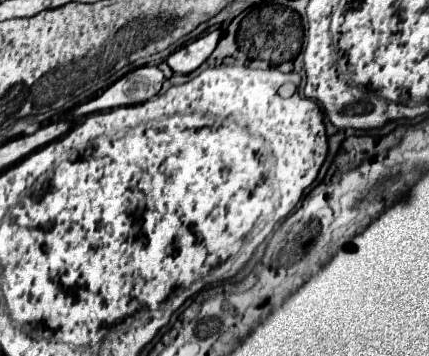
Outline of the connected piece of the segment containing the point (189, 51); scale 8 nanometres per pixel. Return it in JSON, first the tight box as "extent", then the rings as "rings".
{"extent":[168,29,222,75],"rings":[[[216,29],[212,33],[206,33],[204,37],[200,37],[198,41],[182,47],[180,51],[176,51],[174,55],[168,57],[168,65],[172,67],[174,73],[180,73],[180,75],[188,75],[192,73],[194,69],[198,69],[210,55],[212,51],[216,49],[218,41],[222,37],[222,31]]]}

